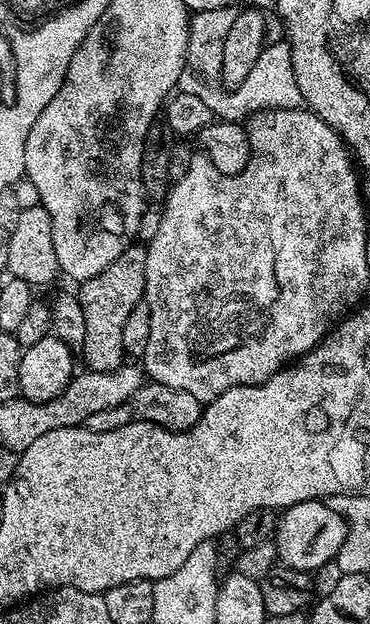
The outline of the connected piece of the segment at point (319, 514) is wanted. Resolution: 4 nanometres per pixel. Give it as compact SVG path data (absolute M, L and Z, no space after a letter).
M326 500L302 501L278 514L274 543L279 556L278 564L297 571L314 574L323 563L334 561L341 543L345 543L347 521L327 506Z

